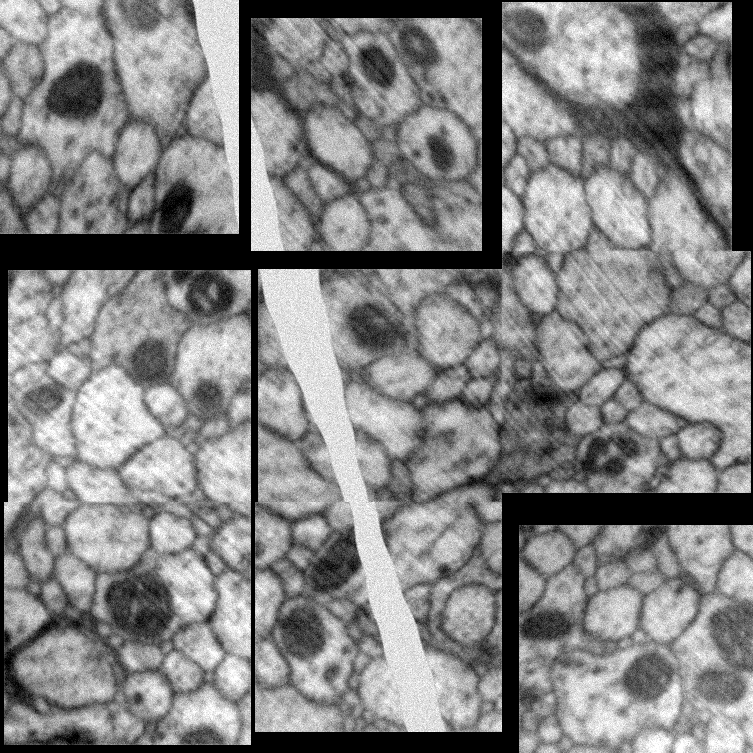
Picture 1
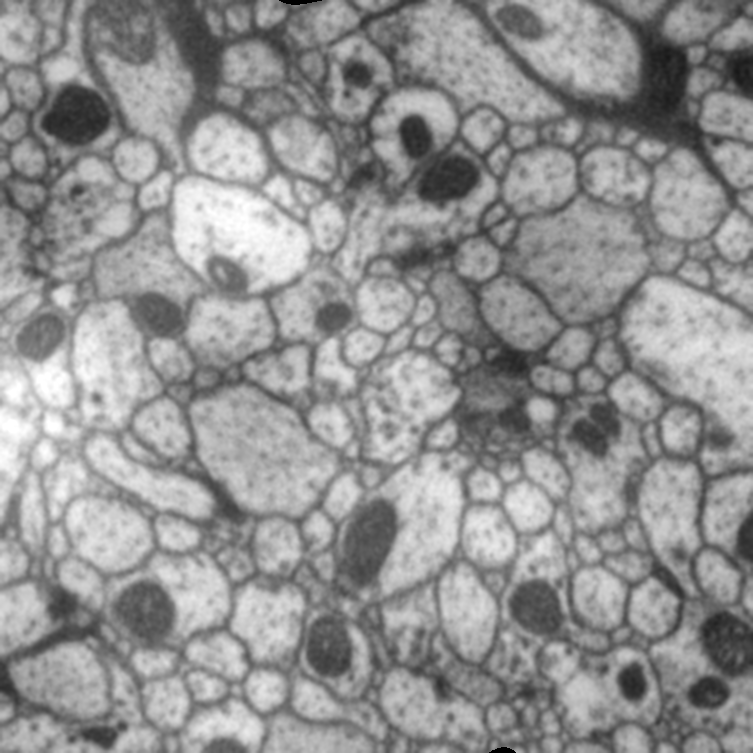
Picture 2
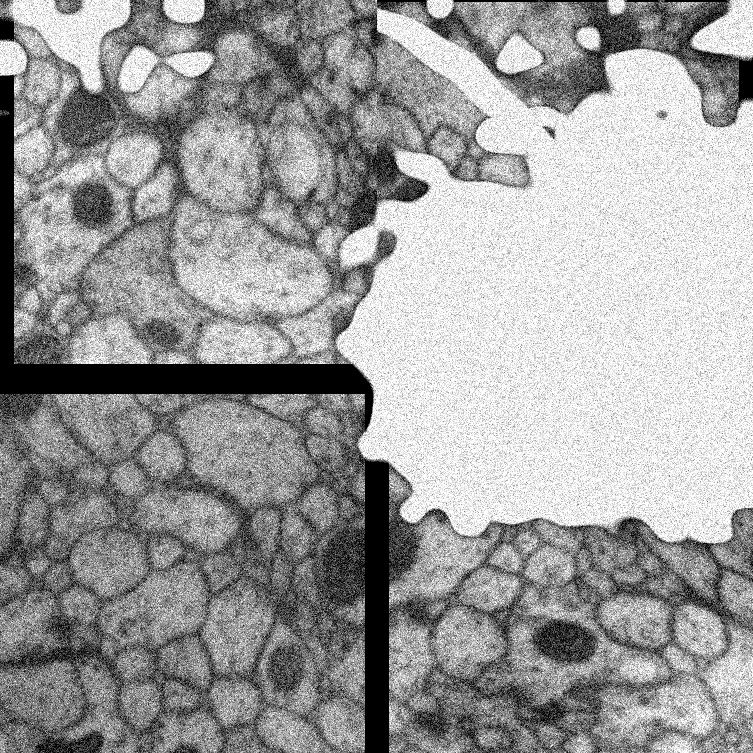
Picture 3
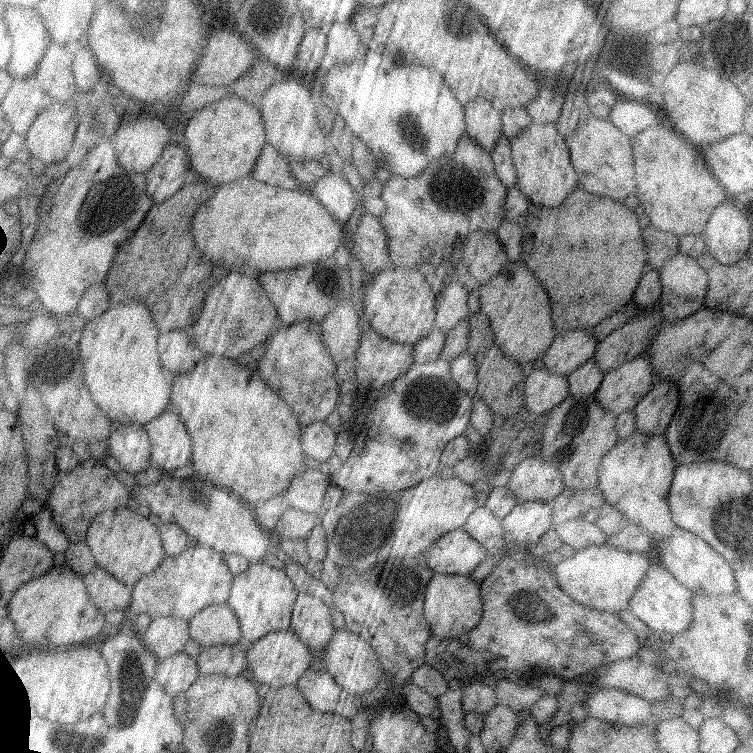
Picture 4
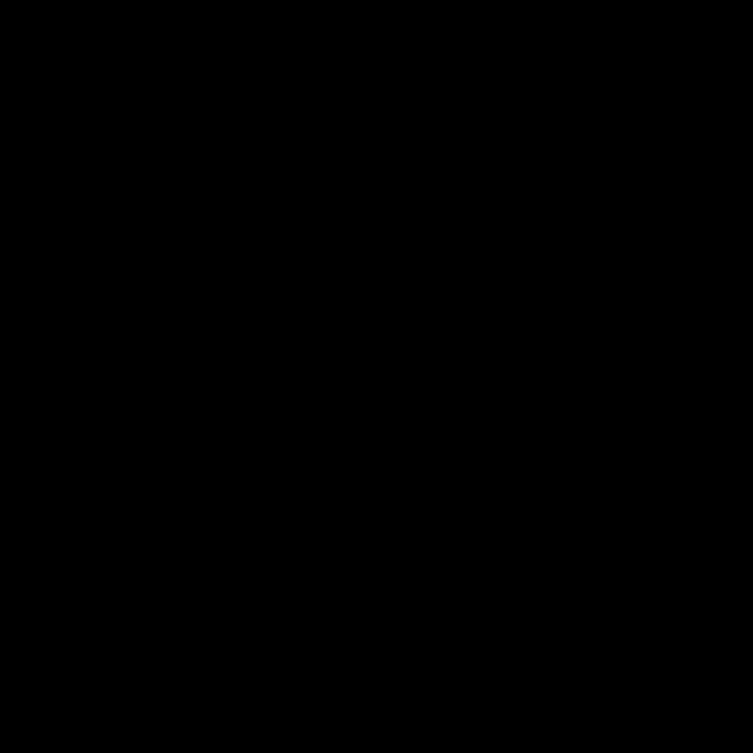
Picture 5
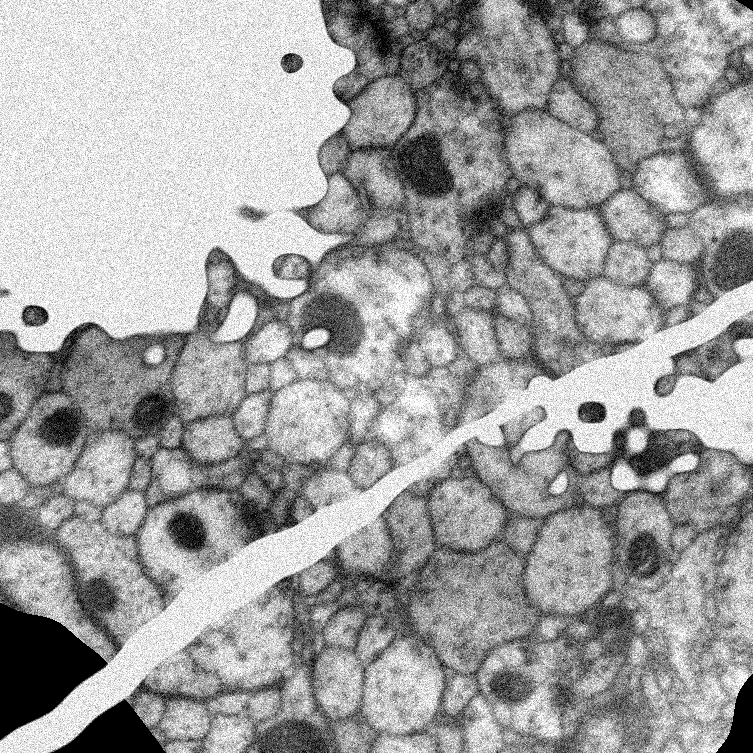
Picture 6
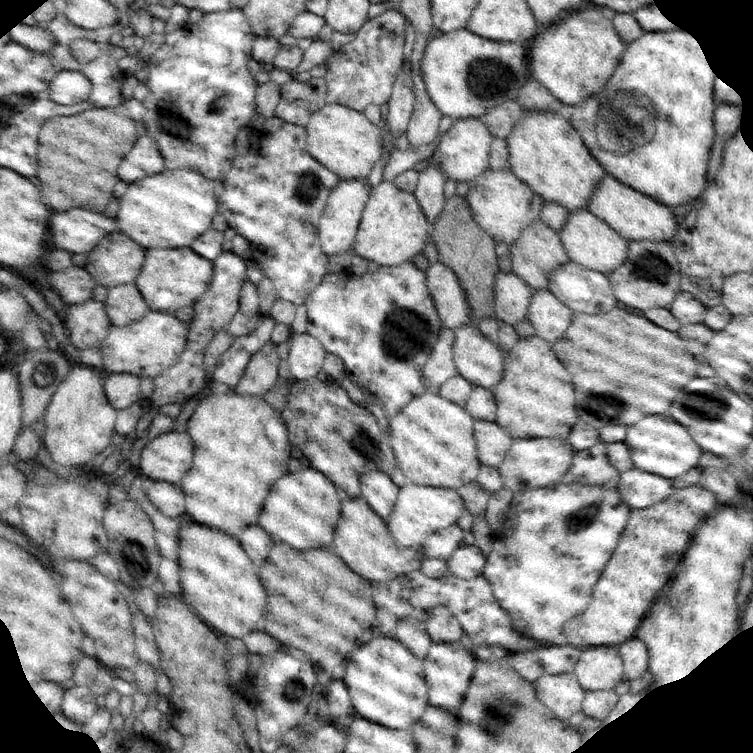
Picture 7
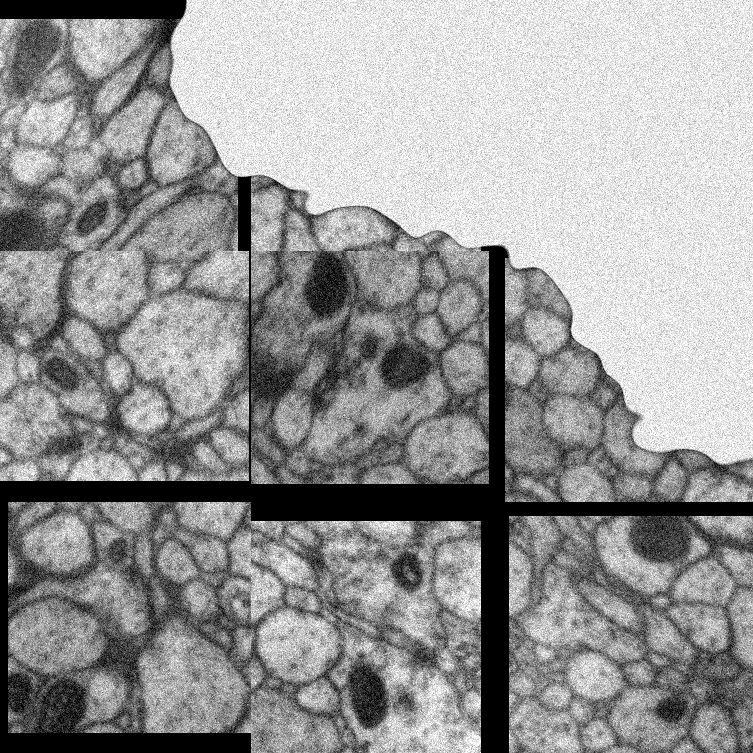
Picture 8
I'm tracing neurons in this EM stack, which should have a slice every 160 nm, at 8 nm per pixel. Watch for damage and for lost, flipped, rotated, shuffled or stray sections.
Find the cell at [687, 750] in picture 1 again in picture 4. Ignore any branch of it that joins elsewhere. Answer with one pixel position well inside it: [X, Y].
[677, 739]

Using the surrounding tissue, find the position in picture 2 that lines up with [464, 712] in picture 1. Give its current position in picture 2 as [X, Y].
[474, 750]

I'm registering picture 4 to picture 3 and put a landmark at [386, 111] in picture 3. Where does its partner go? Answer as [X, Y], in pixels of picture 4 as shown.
[417, 81]

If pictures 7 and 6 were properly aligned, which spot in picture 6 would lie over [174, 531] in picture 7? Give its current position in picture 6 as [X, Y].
[599, 524]

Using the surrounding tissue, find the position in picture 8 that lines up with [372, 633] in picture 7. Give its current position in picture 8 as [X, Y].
[209, 185]

